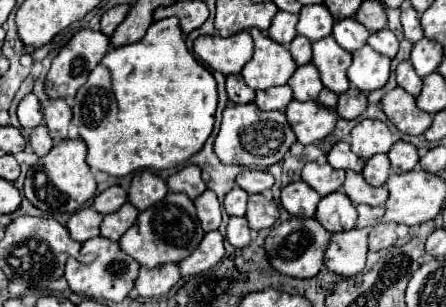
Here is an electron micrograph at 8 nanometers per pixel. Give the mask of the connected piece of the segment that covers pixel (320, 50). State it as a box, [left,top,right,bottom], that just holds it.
[313,36,351,94]

